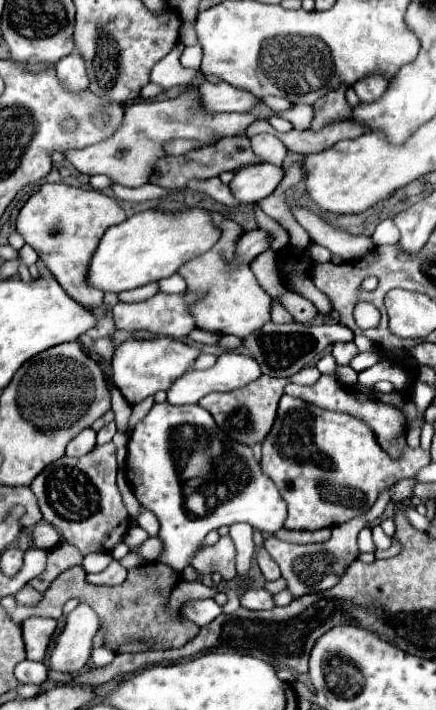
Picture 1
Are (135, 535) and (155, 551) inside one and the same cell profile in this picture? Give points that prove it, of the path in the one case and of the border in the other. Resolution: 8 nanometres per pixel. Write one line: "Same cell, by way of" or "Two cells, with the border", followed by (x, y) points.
Two cells, with the border (132, 551), (133, 549), (143, 544), (143, 542), (147, 541), (150, 537)

